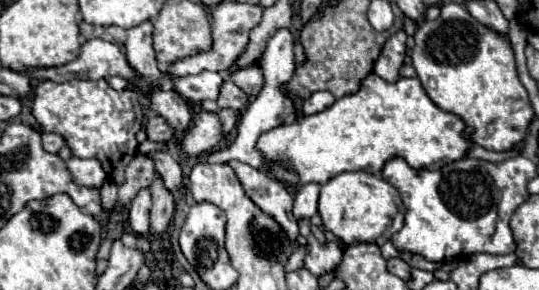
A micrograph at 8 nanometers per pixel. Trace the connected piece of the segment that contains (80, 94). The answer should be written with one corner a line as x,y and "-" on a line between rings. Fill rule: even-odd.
72,79
67,83
41,81
33,97
33,117
45,133
65,137
75,157
95,157
101,161
109,179
123,183
125,167
137,155
135,133
141,129
143,115
135,115
139,93
133,89
115,91
107,79
99,81

